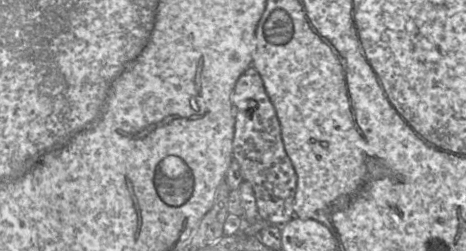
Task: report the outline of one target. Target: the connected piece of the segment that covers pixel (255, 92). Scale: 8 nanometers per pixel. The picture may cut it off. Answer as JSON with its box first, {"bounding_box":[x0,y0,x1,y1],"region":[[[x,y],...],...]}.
{"bounding_box":[232,67,297,226],"region":[[[249,67],[238,78],[232,93],[232,104],[235,109],[233,159],[239,163],[244,180],[254,191],[260,218],[282,226],[295,217],[293,204],[297,175],[284,148],[275,108],[255,68]]]}

